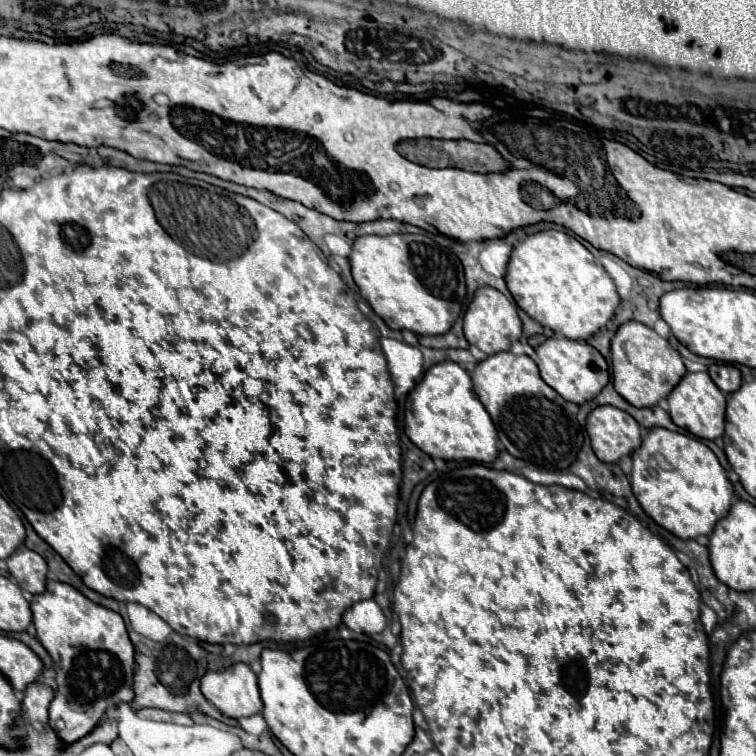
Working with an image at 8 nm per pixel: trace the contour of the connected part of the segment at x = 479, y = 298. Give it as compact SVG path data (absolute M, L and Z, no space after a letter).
M483 287L475 291L475 297L469 309L465 311L463 333L471 345L477 345L487 355L493 355L499 351L509 351L509 347L521 339L523 329L521 329L521 319L517 315L517 309L511 305L511 301L501 291L493 287Z

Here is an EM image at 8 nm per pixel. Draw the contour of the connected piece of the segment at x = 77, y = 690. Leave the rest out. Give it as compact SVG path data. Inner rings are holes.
M49 581L45 593L35 595L31 601L33 611L33 625L37 629L37 639L47 649L47 653L53 659L53 669L57 673L55 677L55 697L49 705L49 727L55 731L57 739L63 745L71 745L85 735L89 735L95 725L103 719L105 711L109 707L131 703L135 699L133 693L133 677L135 677L135 651L133 643L127 635L125 621L119 613L105 609L101 605L95 605L85 595L81 595L75 587L61 583L61 581Z

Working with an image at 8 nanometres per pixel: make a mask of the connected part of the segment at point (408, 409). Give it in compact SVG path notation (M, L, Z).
M453 363L433 365L405 401L405 433L429 457L445 461L493 463L497 459L497 429L473 391L469 373Z

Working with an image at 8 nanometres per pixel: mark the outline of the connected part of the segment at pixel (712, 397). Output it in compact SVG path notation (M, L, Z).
M687 373L679 381L679 385L671 391L667 401L669 401L669 415L679 429L683 429L699 439L709 439L709 441L715 441L717 437L723 435L725 395L719 391L719 387L711 381L711 377L707 373Z

